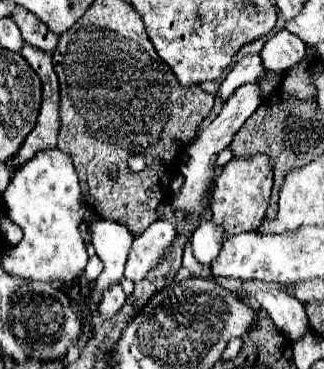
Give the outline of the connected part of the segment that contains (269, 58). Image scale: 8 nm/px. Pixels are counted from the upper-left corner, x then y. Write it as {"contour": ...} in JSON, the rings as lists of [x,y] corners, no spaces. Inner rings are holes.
{"contour":[[[280,30],[266,42],[266,46],[260,52],[260,60],[266,72],[270,70],[286,72],[296,62],[300,62],[304,54],[306,54],[306,44],[288,30]]]}

